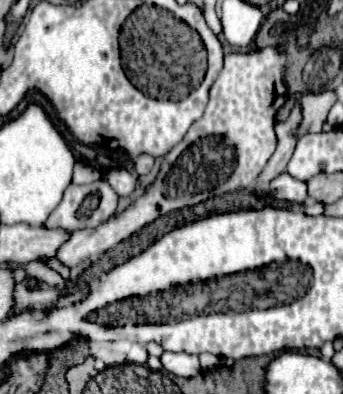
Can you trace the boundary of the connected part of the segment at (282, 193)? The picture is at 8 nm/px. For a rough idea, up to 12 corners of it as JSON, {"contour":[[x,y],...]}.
{"contour":[[278,175],[270,189],[278,201],[304,203],[306,183]]}

